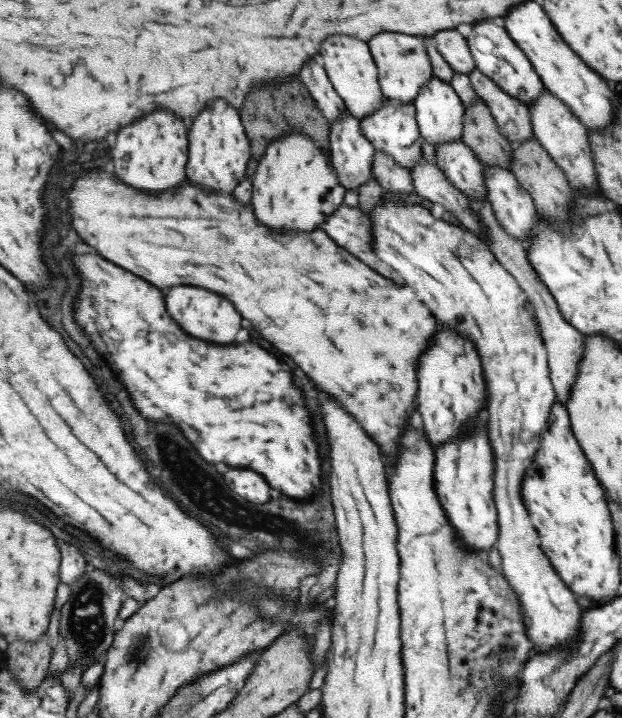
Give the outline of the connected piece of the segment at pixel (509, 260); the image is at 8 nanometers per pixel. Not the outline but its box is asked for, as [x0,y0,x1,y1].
[467,197,585,405]

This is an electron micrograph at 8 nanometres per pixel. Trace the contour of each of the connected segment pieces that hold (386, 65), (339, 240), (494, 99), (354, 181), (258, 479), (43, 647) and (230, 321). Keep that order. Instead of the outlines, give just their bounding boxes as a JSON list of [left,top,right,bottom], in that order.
[[368,32,435,103],[321,204,406,284],[469,69,535,148],[331,111,374,191],[227,468,271,504],[6,634,52,690],[167,286,243,344]]

